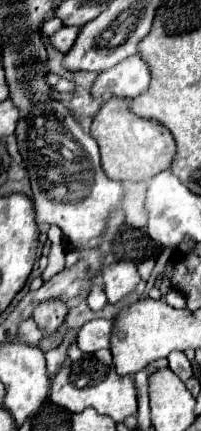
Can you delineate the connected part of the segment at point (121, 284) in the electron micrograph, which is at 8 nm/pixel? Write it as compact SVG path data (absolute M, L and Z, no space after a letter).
M115 261L107 267L107 273L103 273L103 281L105 281L105 295L109 303L117 303L125 295L135 291L141 277L133 261Z

